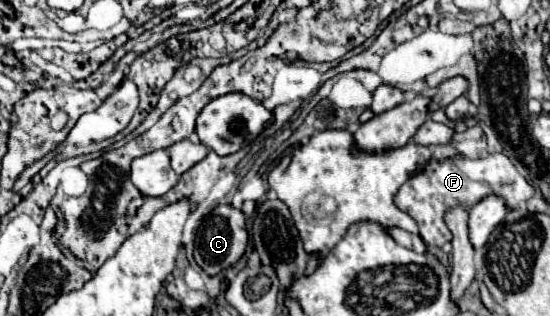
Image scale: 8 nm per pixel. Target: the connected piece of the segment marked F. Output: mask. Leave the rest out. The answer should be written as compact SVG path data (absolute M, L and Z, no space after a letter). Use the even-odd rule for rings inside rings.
M488 154L486 158L476 158L476 160L452 158L442 164L430 160L430 164L420 174L412 176L406 184L400 186L400 190L394 196L394 202L400 210L404 210L418 222L420 238L426 242L426 246L440 248L452 240L452 234L444 224L444 212L456 204L464 204L470 208L488 194L502 196L506 200L508 210L514 210L518 204L534 196L534 186L526 182L526 178L516 170L516 166L504 154Z

